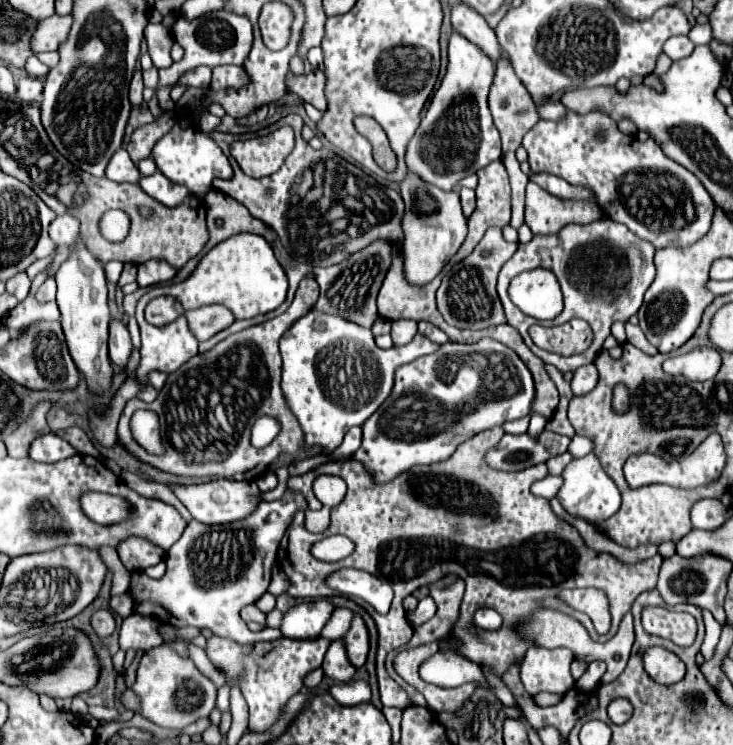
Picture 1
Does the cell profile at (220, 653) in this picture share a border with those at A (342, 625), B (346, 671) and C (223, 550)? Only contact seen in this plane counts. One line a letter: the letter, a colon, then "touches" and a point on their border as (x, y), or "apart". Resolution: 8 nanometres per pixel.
A: touches (326, 637)
B: touches (325, 654)
C: touches (247, 643)

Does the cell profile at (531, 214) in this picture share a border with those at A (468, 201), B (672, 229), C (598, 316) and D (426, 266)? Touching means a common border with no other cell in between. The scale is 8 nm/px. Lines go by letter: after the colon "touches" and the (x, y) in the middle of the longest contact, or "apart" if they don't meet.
A: apart
B: touches (601, 209)
C: touches (569, 224)
D: apart

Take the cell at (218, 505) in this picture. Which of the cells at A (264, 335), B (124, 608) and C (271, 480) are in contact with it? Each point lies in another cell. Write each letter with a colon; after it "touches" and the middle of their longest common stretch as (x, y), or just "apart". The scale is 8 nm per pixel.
A: touches (233, 479)
B: apart
C: touches (257, 486)

